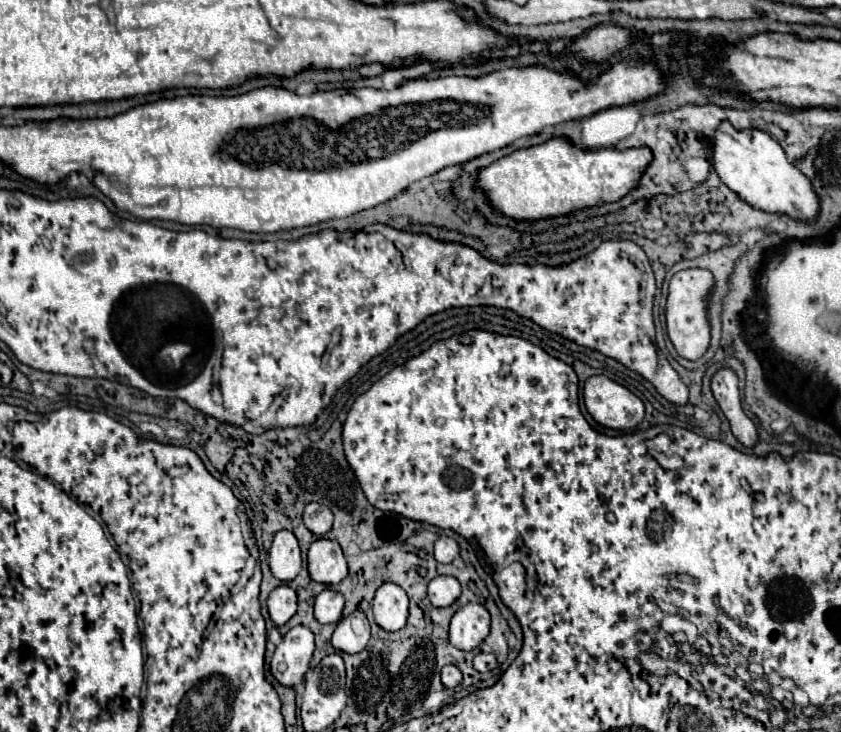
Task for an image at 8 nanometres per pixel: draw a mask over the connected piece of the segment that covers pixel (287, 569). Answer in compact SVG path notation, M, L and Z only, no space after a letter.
M279 530L269 550L269 566L277 580L291 582L301 570L301 548L293 532Z

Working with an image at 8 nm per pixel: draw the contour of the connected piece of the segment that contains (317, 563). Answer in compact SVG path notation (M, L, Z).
M317 538L307 552L309 574L315 582L335 586L347 576L347 560L337 540Z

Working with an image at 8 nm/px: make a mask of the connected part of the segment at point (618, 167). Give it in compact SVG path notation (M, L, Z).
M551 138L539 146L515 150L513 154L493 162L479 174L481 188L489 194L491 204L515 220L539 220L563 216L585 206L619 202L651 162L649 148L629 150L581 150L565 138Z

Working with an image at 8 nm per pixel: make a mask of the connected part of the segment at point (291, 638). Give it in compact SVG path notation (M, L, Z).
M293 626L279 642L271 660L271 674L285 686L295 686L303 680L315 648L315 636L309 628Z

